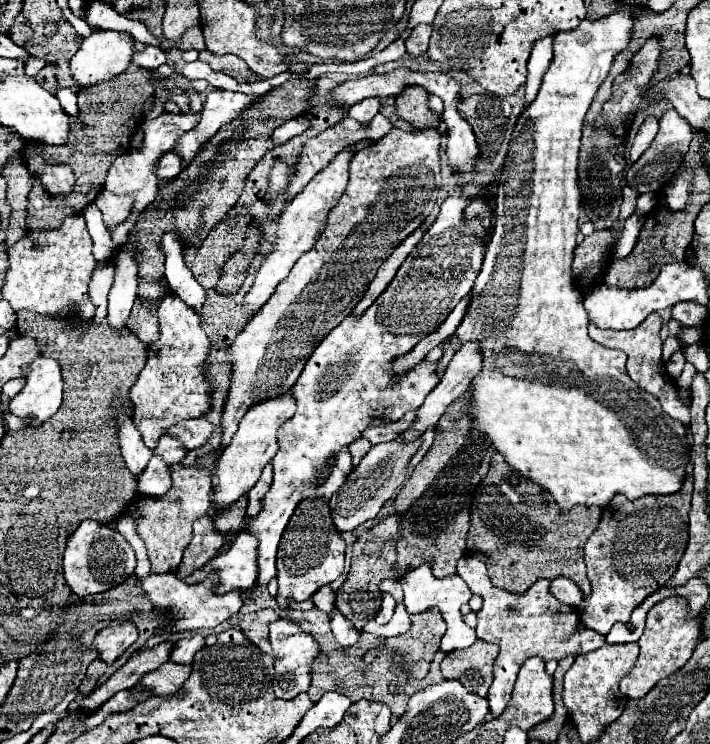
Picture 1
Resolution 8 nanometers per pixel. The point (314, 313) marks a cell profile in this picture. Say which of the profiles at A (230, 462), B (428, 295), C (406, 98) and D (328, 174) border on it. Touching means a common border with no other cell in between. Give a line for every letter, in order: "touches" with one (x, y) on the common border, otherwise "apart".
A: touches (247, 411)
B: touches (315, 349)
C: touches (426, 125)
D: touches (317, 237)

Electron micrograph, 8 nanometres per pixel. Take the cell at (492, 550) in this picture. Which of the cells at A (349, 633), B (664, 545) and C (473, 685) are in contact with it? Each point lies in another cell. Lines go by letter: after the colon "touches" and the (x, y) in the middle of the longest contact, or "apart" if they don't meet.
A: apart
B: touches (583, 557)
C: apart

